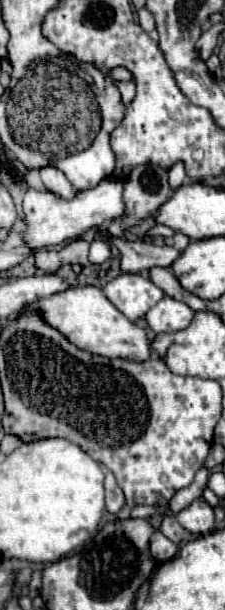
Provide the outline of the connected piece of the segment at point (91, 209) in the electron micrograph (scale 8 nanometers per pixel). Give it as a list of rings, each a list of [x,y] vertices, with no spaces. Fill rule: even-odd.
[[[106,178],[96,188],[90,188],[86,192],[78,192],[72,202],[62,200],[60,196],[56,196],[52,192],[28,190],[22,206],[24,206],[22,240],[30,250],[40,250],[44,246],[62,244],[68,238],[74,238],[82,232],[98,228],[104,220],[120,218],[126,208],[122,204],[122,182],[116,178]]]

